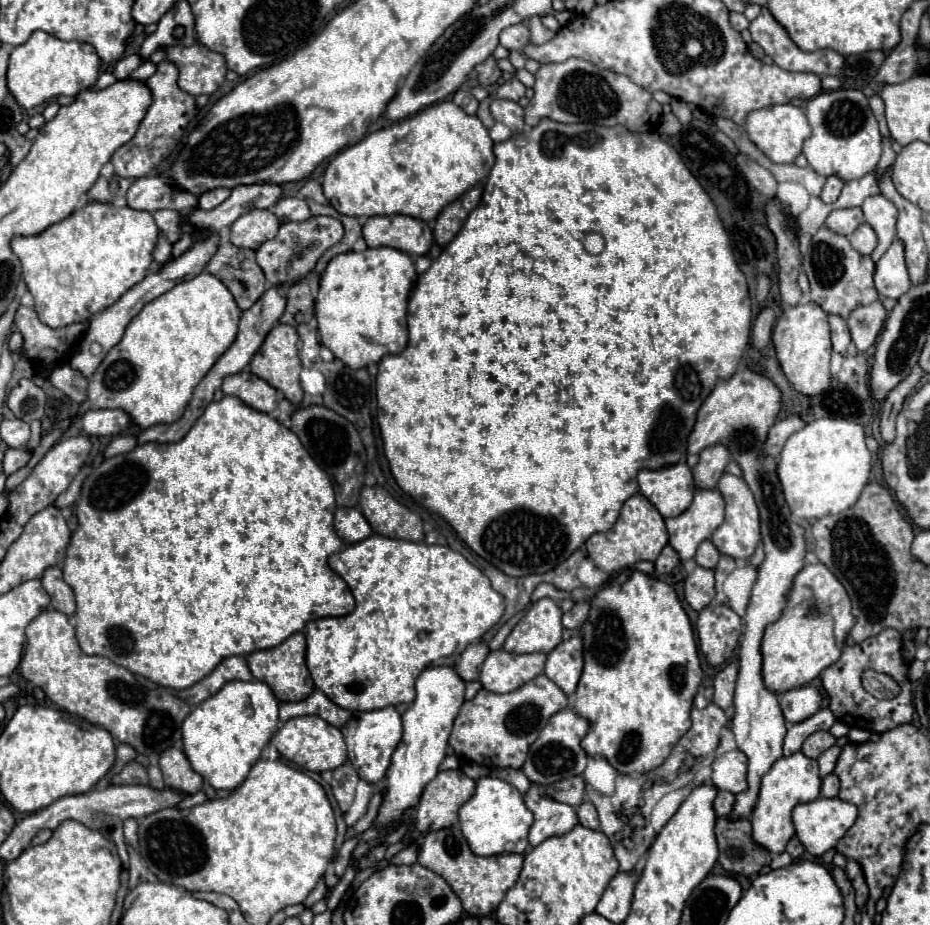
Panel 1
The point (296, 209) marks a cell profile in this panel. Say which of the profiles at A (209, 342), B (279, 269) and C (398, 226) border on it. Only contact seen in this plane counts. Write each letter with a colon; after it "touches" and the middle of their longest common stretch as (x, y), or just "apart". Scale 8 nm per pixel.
A: apart
B: touches (297, 221)
C: apart

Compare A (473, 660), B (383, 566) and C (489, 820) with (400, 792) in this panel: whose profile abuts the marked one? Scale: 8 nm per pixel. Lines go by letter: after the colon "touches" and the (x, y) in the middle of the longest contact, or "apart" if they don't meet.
A: touches (458, 674)
B: touches (420, 673)
C: apart

